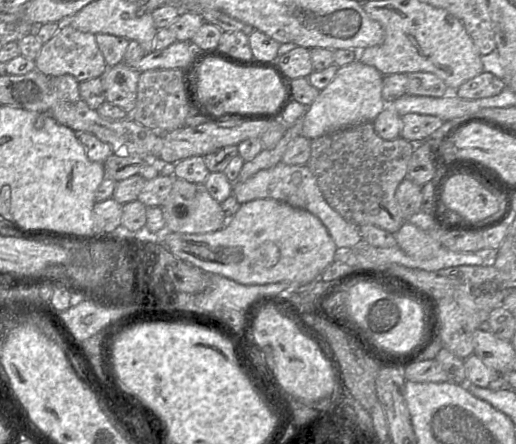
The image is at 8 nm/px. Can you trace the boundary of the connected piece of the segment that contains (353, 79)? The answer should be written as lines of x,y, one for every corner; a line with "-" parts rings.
358,60
338,67
333,80
307,107
303,116
301,135
312,140
357,124
373,122
386,106
382,97
383,77
376,68

